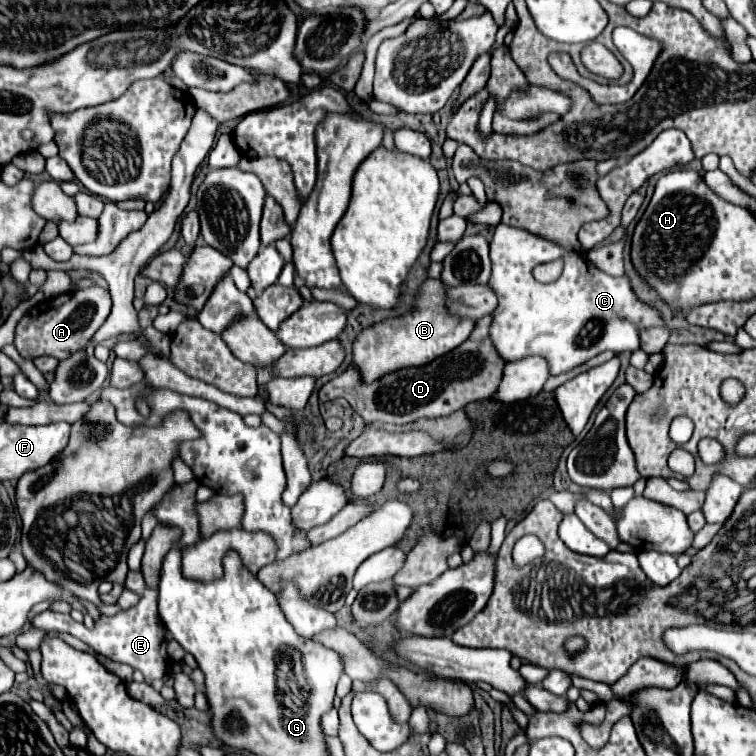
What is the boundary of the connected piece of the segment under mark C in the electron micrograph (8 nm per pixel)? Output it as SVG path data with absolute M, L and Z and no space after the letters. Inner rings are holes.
M498 225L490 241L490 259L492 275L488 287L498 297L498 307L492 311L490 339L504 361L540 355L548 361L550 375L560 375L606 349L614 353L634 351L640 347L638 329L662 325L658 311L634 295L626 277L610 277L588 259L580 259L574 253L566 255L564 249L542 237ZM558 257L564 257L562 277L550 285L536 283L532 269L538 261Z

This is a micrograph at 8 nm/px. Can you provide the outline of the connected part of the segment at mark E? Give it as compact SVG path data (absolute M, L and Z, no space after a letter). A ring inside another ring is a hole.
M130 571L126 577L126 589L134 591L140 595L140 603L132 609L126 609L114 617L106 617L102 615L100 621L96 621L94 629L86 629L84 623L76 623L70 615L64 613L56 613L52 609L38 613L32 619L32 627L40 629L40 631L62 631L62 633L70 633L74 637L78 637L80 641L84 641L86 645L90 645L96 653L106 655L118 663L126 663L138 671L144 673L146 683L152 683L154 679L162 679L168 671L170 665L170 657L166 653L166 645L170 641L170 633L164 629L160 617L158 617L158 607L156 607L156 595L158 591L148 589L144 583L144 577L140 571Z

